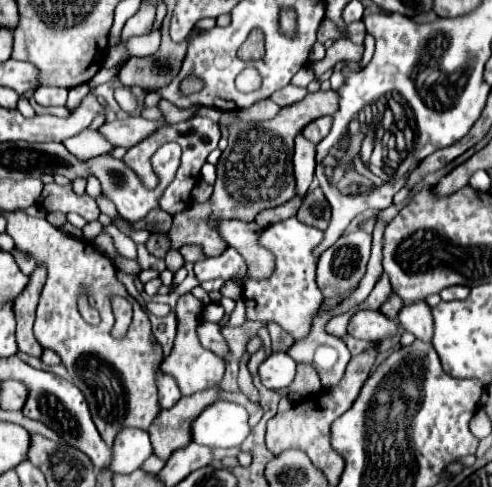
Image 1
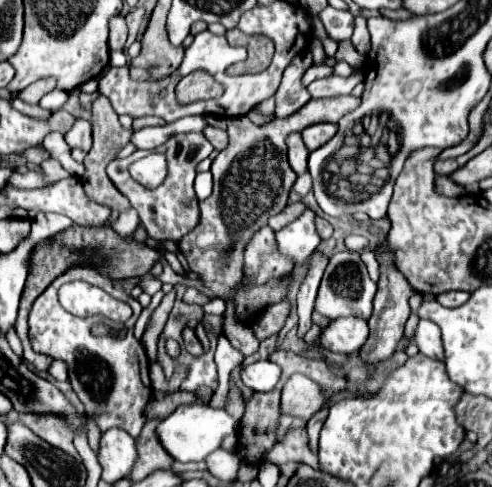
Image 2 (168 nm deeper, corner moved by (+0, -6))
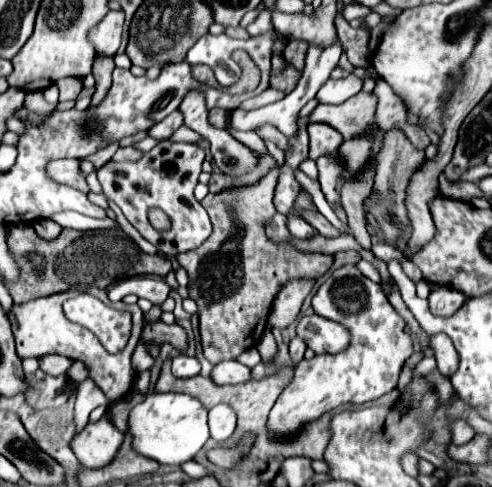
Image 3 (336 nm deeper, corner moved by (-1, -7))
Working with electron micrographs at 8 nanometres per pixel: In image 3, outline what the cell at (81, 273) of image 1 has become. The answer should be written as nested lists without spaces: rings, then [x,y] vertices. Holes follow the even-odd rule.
[[[67,290],[67,292],[59,292],[59,294],[53,294],[53,296],[45,296],[45,298],[37,298],[37,300],[29,300],[25,304],[15,304],[13,306],[8,318],[11,322],[15,344],[17,344],[17,354],[19,354],[19,358],[39,358],[39,356],[45,356],[45,354],[63,354],[71,360],[83,362],[89,370],[89,378],[105,392],[105,396],[109,398],[109,406],[113,406],[125,394],[129,394],[129,390],[135,384],[131,354],[133,354],[135,344],[137,344],[137,340],[141,336],[141,330],[143,330],[143,312],[137,304],[131,306],[131,314],[133,314],[131,338],[121,352],[109,354],[107,350],[103,350],[99,338],[93,332],[89,332],[87,328],[83,328],[79,324],[73,324],[65,318],[61,304],[63,304],[63,300],[67,300],[73,294],[75,294],[75,290]]]

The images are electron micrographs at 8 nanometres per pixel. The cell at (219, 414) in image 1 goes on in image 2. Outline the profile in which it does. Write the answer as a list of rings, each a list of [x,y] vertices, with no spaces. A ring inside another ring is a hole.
[[[190,403],[190,405],[178,405],[166,419],[158,425],[158,439],[162,447],[166,447],[166,453],[174,457],[174,461],[188,463],[188,461],[202,461],[208,453],[216,451],[220,447],[220,441],[224,435],[236,435],[238,421],[230,417],[224,409],[212,409],[210,405]]]

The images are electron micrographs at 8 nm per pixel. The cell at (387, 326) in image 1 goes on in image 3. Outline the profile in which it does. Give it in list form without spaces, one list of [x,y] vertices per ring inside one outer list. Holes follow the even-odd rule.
[[[317,314],[303,316],[297,324],[297,336],[315,354],[337,354],[351,344],[351,334],[343,324],[321,318]]]

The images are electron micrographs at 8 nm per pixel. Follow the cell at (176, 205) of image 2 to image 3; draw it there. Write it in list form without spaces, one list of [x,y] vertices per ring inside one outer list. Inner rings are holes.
[[[163,140],[135,162],[109,160],[105,166],[99,168],[97,178],[103,186],[103,194],[123,210],[125,218],[139,230],[145,240],[155,244],[161,254],[175,256],[179,252],[197,248],[211,234],[211,220],[201,202],[193,196],[193,188],[197,186],[203,160],[205,150],[201,146]],[[149,208],[161,208],[169,216],[171,228],[165,232],[153,228],[147,216]]]

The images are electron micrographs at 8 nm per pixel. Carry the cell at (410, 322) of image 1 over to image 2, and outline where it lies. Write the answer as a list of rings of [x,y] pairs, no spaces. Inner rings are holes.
[[[422,319],[422,321],[418,323],[416,335],[414,335],[414,343],[418,345],[420,353],[424,353],[424,355],[428,355],[428,357],[432,357],[432,359],[444,361],[440,331],[438,331],[438,325],[434,325],[432,321]]]

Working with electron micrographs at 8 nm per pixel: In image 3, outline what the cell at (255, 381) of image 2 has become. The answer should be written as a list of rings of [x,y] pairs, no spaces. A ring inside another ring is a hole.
[[[227,360],[227,362],[219,362],[213,368],[211,378],[215,384],[245,384],[251,380],[251,368],[235,360]]]

